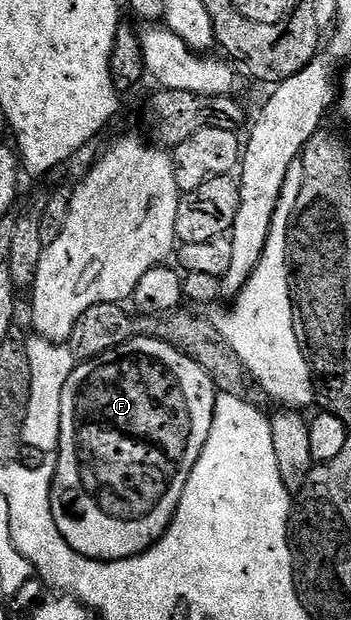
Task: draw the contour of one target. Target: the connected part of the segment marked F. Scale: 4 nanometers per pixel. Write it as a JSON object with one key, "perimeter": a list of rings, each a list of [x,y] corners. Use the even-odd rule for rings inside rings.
{"perimeter":[[[138,334],[125,342],[124,350],[137,352],[127,356],[126,359],[102,357],[78,362],[74,367],[63,395],[61,445],[55,452],[57,472],[53,475],[53,492],[51,493],[51,513],[55,517],[55,525],[59,525],[59,533],[63,533],[63,541],[67,541],[67,545],[71,545],[71,549],[75,549],[75,553],[88,559],[102,559],[105,563],[141,555],[143,552],[151,550],[165,535],[165,530],[177,512],[177,506],[183,497],[187,481],[191,477],[191,469],[195,469],[195,461],[199,461],[199,457],[207,445],[207,437],[213,428],[213,414],[219,394],[209,374],[194,359],[187,357],[182,351],[171,345]]]}

